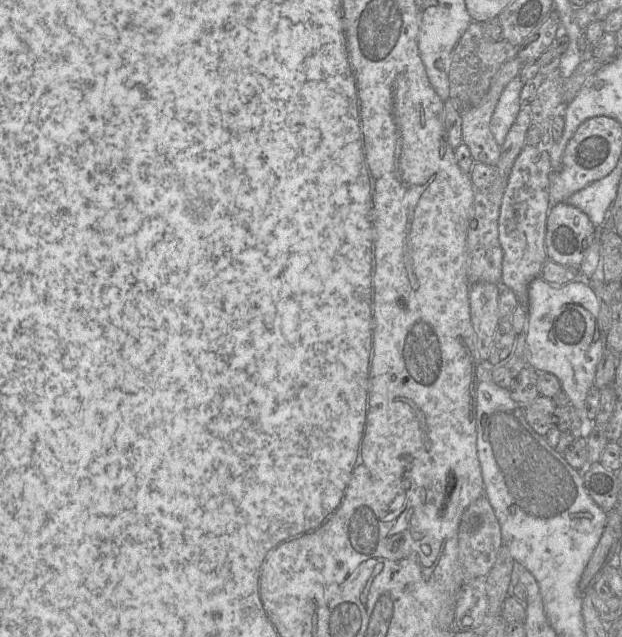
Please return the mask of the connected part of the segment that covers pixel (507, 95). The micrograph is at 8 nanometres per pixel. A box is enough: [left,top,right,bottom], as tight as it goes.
[490,78,524,146]

